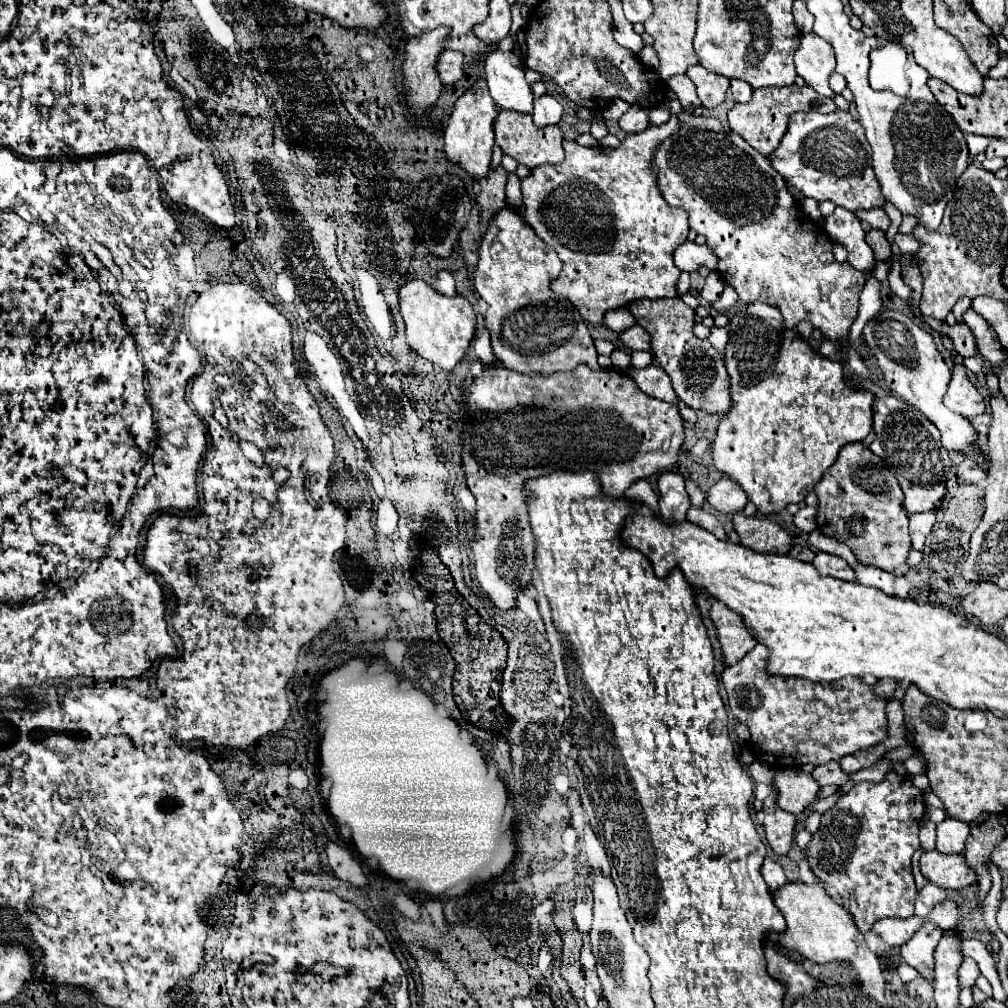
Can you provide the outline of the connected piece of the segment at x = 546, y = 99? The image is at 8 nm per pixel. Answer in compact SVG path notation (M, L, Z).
M545 93L545 95L541 95L539 99L535 99L533 121L535 121L537 127L557 125L559 119L561 119L561 115L563 115L563 107L561 107L561 103L559 103L553 95Z

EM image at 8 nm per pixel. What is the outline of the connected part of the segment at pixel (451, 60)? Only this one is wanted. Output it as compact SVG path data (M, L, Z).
M445 51L439 59L439 75L443 85L453 85L465 77L465 55L461 51Z

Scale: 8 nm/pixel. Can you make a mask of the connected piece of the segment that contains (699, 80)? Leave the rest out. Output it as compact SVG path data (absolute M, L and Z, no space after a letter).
M701 65L689 67L687 75L695 83L697 97L701 99L703 107L713 109L713 107L717 107L725 101L725 95L727 95L727 89L729 89L729 79L727 77L723 77L719 73L713 73L713 71L707 71Z

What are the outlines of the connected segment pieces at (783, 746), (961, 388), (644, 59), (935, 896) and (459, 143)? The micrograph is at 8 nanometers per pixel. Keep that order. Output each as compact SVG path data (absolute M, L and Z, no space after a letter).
M759 643L737 665L727 667L721 679L725 683L733 715L749 727L753 749L769 765L773 767L799 765L801 757L805 757L805 763L823 765L831 759L839 761L841 757L851 755L859 749L869 749L887 737L887 717L885 717L887 699L877 695L873 687L863 683L859 677L845 677L837 683L809 683L809 679L769 675L767 661L769 661L769 649Z
M953 365L953 375L951 375L951 383L949 383L949 391L945 395L945 405L955 411L965 415L967 419L975 417L975 415L983 415L985 413L985 399L983 395L973 387L973 383L969 381L969 377L965 375L965 367L963 365Z
M645 45L645 47L641 49L639 57L641 57L641 63L643 63L647 69L657 71L657 67L659 67L659 57L657 57L657 53L655 53L653 47L647 47L647 45Z
M925 883L915 899L915 915L925 917L941 901L945 901L945 893L941 891L941 887L935 887L933 883Z
M479 77L475 87L471 87L457 99L455 109L447 121L447 127L443 129L447 159L451 163L459 163L473 177L485 177L489 171L491 149L495 143L493 141L493 123L495 123L497 115L499 115L499 109L487 91L487 83L483 77Z

